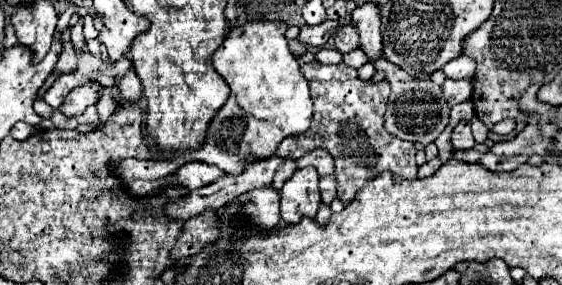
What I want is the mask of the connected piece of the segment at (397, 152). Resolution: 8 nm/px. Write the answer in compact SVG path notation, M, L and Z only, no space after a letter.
M313 61L303 65L301 71L309 79L311 97L315 103L313 123L307 133L301 133L301 137L283 139L275 155L299 159L317 147L327 149L335 159L337 197L343 203L349 203L365 181L377 177L383 171L391 171L393 179L397 181L417 177L419 165L415 163L415 143L401 141L385 129L385 109L391 91L387 81L363 81L359 79L357 69L345 63L323 65Z

